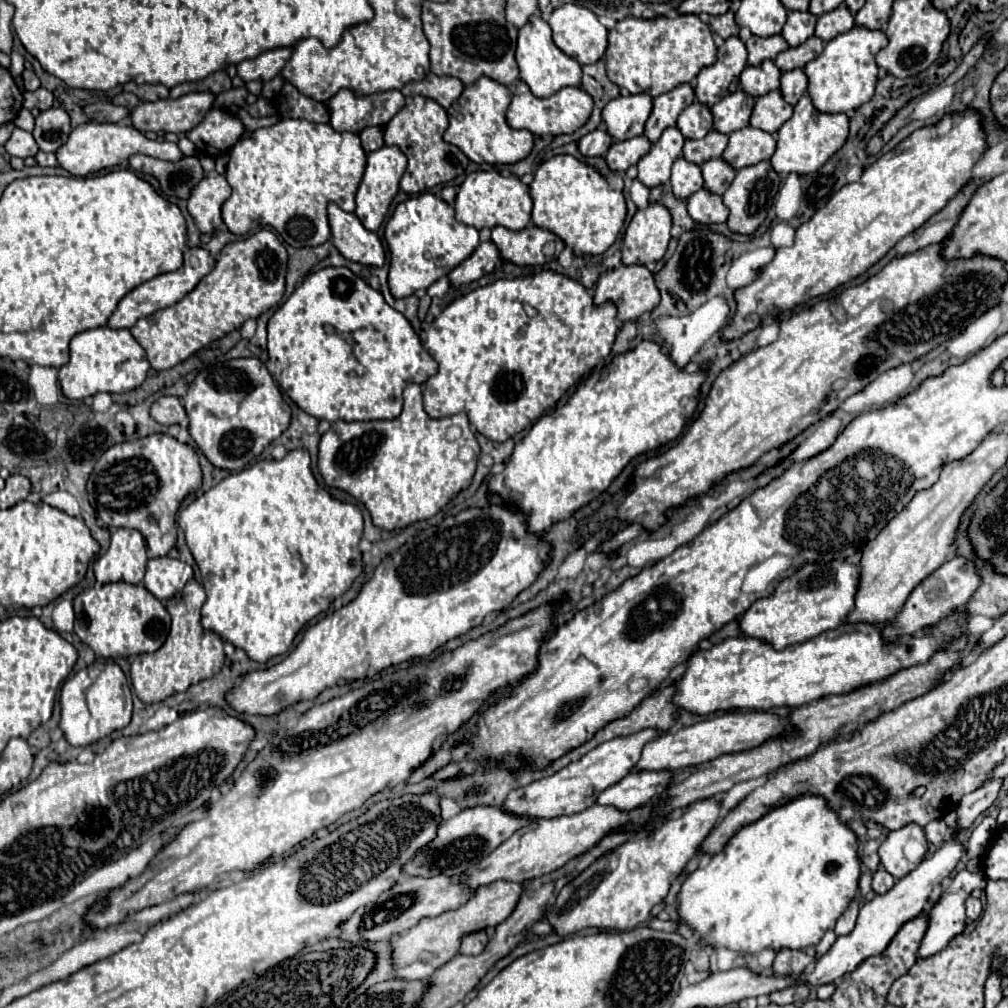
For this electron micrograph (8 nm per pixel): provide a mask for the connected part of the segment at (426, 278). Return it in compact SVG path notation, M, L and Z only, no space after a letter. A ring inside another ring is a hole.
M428 192L416 194L412 198L408 198L406 202L400 202L394 208L394 214L386 222L384 238L386 238L388 250L390 250L388 286L390 286L390 292L394 298L406 298L420 288L428 288L438 278L446 276L452 268L456 268L462 260L466 260L478 246L478 230L474 226L466 226L466 224L458 222L454 216L454 208L450 204L446 204L444 200L436 198L434 194L428 194Z

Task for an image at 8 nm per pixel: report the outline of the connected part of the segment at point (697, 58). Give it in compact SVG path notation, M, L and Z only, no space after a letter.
M682 14L676 18L658 16L654 20L628 18L620 20L608 32L608 78L620 88L626 88L630 94L648 92L650 96L660 96L678 84L692 82L704 66L714 62L716 44L712 40L710 26L704 24L696 14Z

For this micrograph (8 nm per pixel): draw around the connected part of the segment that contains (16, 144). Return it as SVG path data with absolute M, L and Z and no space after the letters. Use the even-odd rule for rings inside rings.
M14 128L8 142L6 142L6 150L10 156L18 156L18 158L26 158L26 156L36 156L38 146L34 142L34 136L26 130Z

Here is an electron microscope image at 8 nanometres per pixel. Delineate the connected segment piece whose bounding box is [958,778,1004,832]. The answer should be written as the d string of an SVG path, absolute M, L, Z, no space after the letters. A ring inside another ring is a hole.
M994 778L994 780L986 782L982 788L974 790L974 792L966 794L966 798L962 798L962 802L958 804L960 832L970 828L972 822L998 800L998 794L1002 790L1002 782L1004 782L1004 778Z

